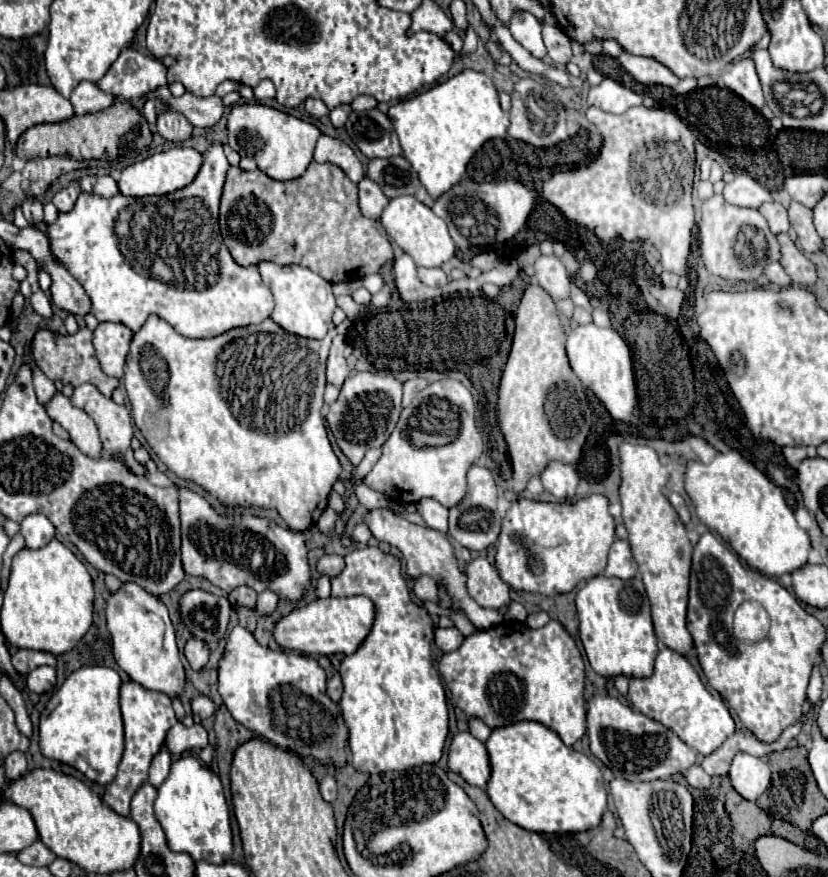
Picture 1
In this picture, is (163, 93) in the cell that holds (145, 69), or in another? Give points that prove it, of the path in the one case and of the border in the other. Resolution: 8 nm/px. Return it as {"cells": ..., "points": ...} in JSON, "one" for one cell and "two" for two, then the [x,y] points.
{"cells":"two","points":[[126,100],[137,99],[158,87],[168,84]]}

